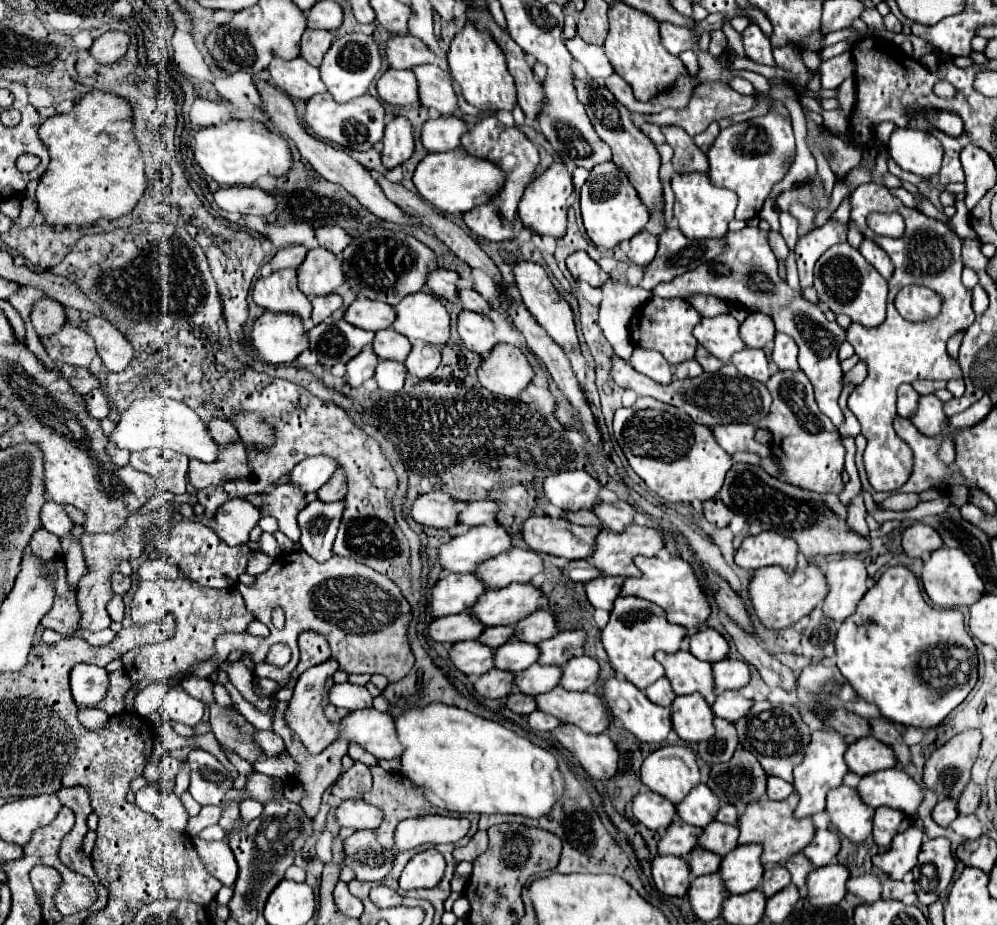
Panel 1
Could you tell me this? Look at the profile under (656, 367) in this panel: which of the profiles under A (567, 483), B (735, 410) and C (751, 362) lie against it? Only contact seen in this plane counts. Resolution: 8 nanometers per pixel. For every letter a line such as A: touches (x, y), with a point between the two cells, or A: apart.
A: apart
B: touches (647, 375)
C: apart

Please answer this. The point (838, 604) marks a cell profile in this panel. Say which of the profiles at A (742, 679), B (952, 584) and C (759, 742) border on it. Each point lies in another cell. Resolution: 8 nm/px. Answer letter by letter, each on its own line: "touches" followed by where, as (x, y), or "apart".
A: apart
B: apart
C: apart

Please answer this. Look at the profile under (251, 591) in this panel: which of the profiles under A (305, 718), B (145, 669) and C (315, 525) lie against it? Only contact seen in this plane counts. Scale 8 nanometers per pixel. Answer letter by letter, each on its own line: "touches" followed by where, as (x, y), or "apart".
A: touches (335, 661)
B: touches (208, 657)
C: touches (316, 559)

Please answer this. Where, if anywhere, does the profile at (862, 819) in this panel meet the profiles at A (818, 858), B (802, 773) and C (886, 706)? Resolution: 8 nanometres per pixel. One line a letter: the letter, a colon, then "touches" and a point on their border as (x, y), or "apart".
A: touches (830, 824)
B: touches (827, 794)
C: apart

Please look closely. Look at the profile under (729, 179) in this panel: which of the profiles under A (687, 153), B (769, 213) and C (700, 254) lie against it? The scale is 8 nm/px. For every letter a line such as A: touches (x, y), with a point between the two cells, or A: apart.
A: touches (707, 162)
B: touches (761, 208)
C: apart

